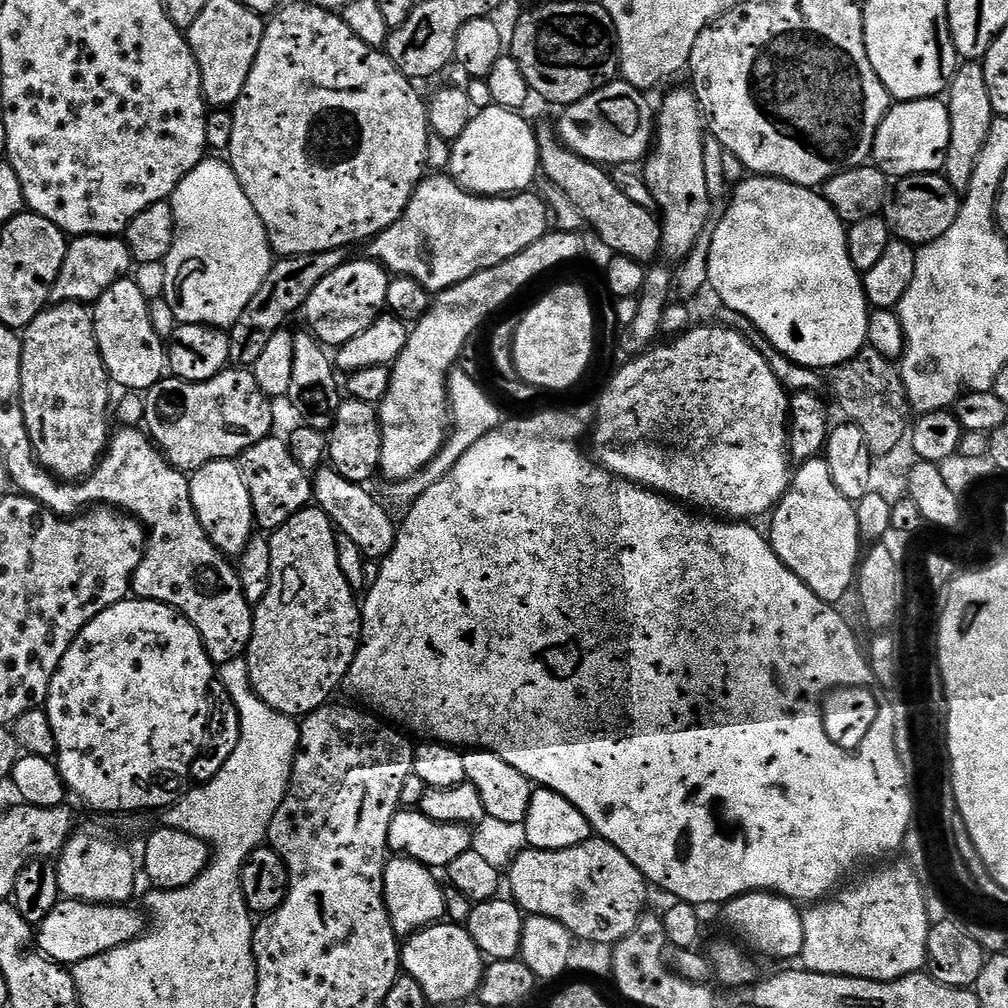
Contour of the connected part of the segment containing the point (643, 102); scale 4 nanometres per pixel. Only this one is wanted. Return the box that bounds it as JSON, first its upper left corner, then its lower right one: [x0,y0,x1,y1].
[554,78,654,166]

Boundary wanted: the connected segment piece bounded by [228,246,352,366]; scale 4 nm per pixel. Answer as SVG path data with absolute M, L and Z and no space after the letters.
M350 246L336 247L332 251L319 251L318 254L302 254L279 257L273 261L270 272L262 286L258 288L254 298L242 310L242 318L234 322L230 329L228 345L230 346L229 361L236 366L251 366L258 362L258 354L266 347L266 342L274 338L274 334L285 327L284 324L292 315L303 309L308 296L318 284L333 270L339 268L352 258Z

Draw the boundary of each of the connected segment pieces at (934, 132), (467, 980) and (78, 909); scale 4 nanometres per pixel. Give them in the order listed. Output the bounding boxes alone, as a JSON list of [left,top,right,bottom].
[[871,99,950,178],[400,922,486,1006],[36,899,146,966]]

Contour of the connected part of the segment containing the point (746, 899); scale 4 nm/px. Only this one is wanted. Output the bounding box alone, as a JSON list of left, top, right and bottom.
[722,892,805,960]

